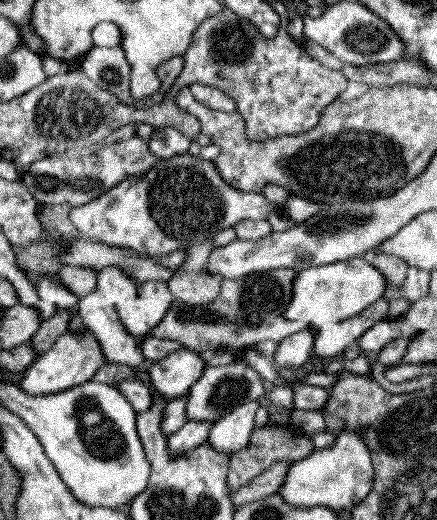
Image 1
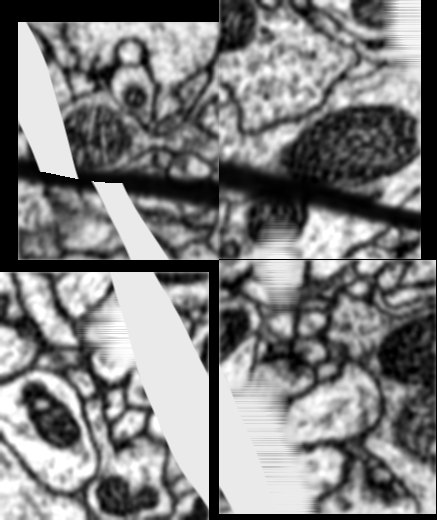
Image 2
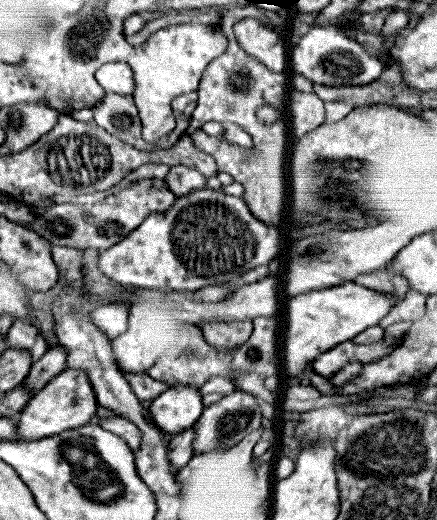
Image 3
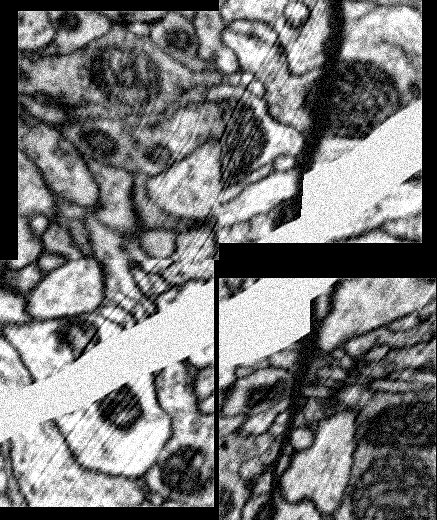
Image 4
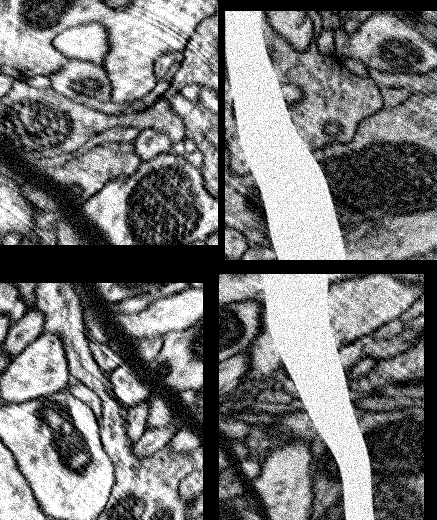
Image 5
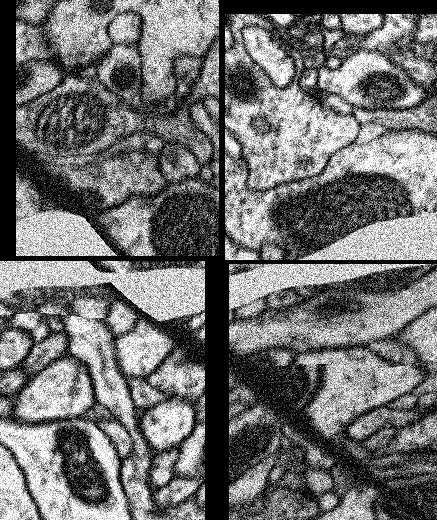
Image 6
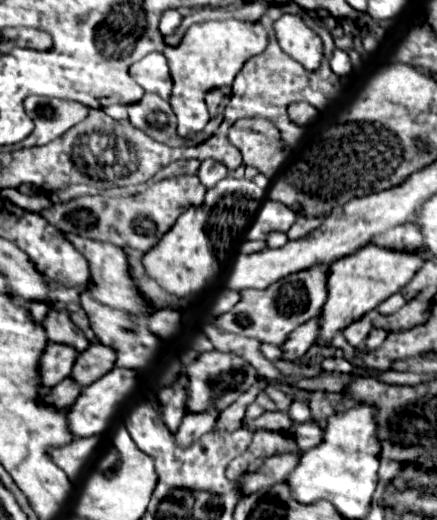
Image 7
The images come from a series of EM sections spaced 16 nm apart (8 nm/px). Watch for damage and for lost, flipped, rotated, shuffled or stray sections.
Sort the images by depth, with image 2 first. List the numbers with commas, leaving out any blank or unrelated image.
2, 1, 6, 3, 5, 4, 7

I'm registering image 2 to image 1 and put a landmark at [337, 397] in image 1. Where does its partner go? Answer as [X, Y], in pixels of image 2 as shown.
[338, 322]

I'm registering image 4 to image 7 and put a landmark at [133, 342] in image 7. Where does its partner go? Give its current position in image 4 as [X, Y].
[125, 259]

